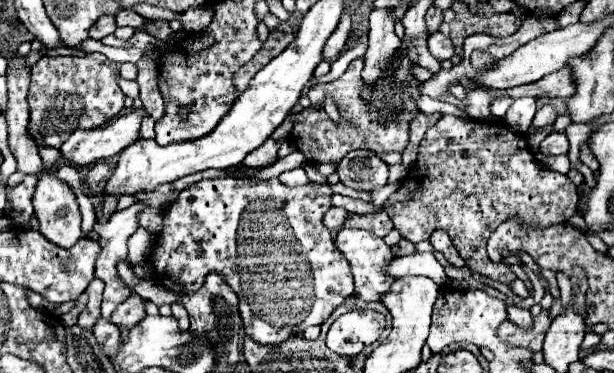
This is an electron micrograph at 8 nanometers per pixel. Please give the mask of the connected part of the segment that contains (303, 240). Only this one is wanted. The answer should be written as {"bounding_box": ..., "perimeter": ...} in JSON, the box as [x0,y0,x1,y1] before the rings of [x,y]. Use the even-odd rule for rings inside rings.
{"bounding_box":[150,176,354,345],"perimeter":[[[228,176],[202,179],[180,191],[176,201],[164,209],[164,227],[150,249],[152,279],[174,293],[188,295],[204,285],[208,273],[218,273],[238,295],[246,333],[262,345],[280,345],[278,341],[304,333],[308,325],[322,325],[354,293],[350,265],[334,245],[330,231],[322,225],[324,213],[332,207],[330,195],[330,185],[286,187],[276,177],[266,181]],[[278,229],[292,229],[292,237],[300,245],[300,257],[308,265],[308,277],[312,277],[312,301],[308,301],[308,313],[304,313],[300,325],[272,325],[272,321],[256,317],[248,297],[244,297],[244,289],[264,289],[264,285],[280,281],[276,265],[284,265],[286,243],[282,243]]]}

